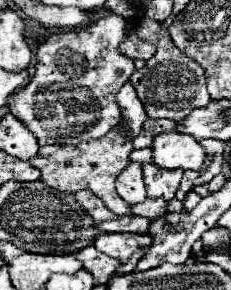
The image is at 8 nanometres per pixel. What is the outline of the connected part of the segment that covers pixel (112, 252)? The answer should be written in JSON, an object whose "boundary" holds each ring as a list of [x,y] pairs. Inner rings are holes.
{"boundary":[[[98,234],[98,238],[94,240],[98,252],[120,262],[116,274],[130,274],[132,256],[138,254],[142,248],[148,248],[150,244],[152,238],[146,234]]]}

